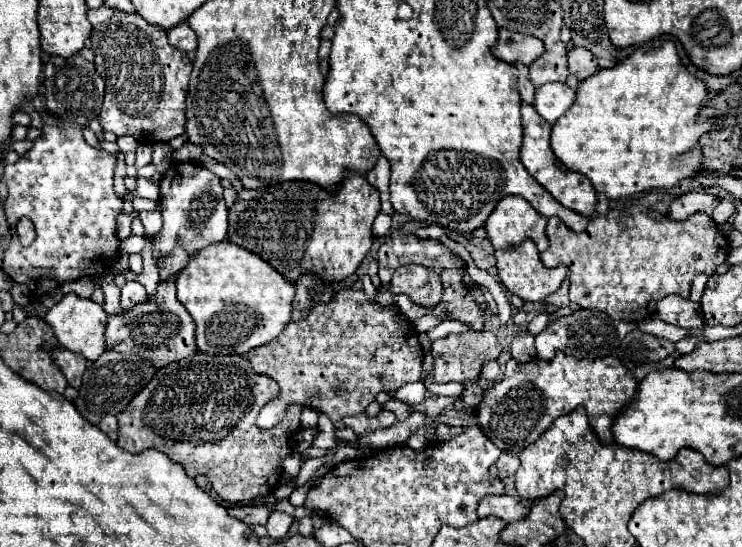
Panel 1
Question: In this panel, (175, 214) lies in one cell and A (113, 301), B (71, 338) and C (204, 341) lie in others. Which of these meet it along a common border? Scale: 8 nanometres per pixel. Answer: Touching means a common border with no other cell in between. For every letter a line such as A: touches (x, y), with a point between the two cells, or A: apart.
A: apart
B: apart
C: touches (208, 245)

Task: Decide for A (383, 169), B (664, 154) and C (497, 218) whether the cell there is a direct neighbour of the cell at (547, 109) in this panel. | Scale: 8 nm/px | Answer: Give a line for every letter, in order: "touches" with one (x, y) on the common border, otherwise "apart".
A: apart
B: touches (568, 107)
C: apart

